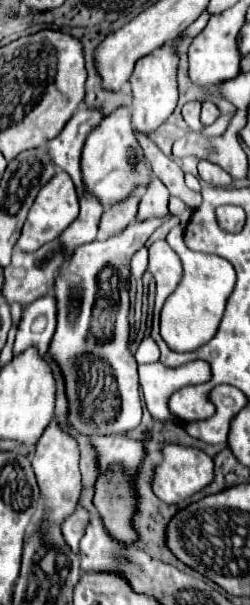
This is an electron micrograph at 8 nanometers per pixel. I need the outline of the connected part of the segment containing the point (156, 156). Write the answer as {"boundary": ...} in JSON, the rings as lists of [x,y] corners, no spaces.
{"boundary":[[[139,133],[137,137],[139,137],[141,147],[143,147],[145,153],[147,153],[147,159],[149,159],[149,163],[151,163],[151,169],[153,169],[155,177],[159,177],[159,179],[165,183],[165,187],[169,189],[169,193],[171,193],[173,197],[179,197],[179,199],[185,201],[191,209],[197,209],[199,203],[201,203],[201,193],[191,191],[191,189],[185,185],[181,167],[179,167],[173,159],[169,159],[167,155],[163,155],[163,151],[161,151],[147,135]]]}

